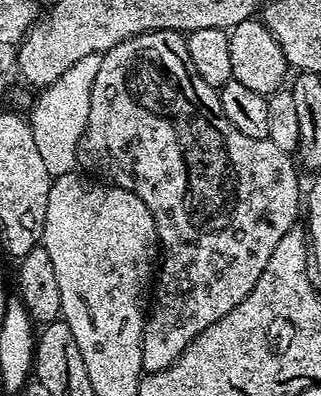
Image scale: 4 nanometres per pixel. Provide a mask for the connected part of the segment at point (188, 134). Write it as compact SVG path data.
M171 30L144 32L130 40L119 42L100 57L99 74L95 74L95 82L91 86L91 114L87 114L87 126L79 138L77 162L86 173L143 198L147 210L153 212L157 223L157 242L161 257L159 271L155 276L157 301L154 302L153 308L151 304L148 309L141 343L141 371L145 374L170 368L183 354L183 350L191 346L195 337L207 330L207 326L219 322L223 314L231 314L231 310L235 310L235 306L239 306L239 302L243 302L243 298L251 294L255 282L259 282L259 274L263 274L263 266L267 266L275 246L279 246L279 238L283 238L283 234L287 234L287 230L291 230L298 223L299 209L303 204L303 184L301 188L300 182L297 181L299 168L294 157L279 150L269 139L247 138L247 134L242 134L240 130L235 130L235 126L231 126L227 114L223 114L218 89L207 86L207 82L199 78L195 66L191 66L191 54L187 54L185 36Z

